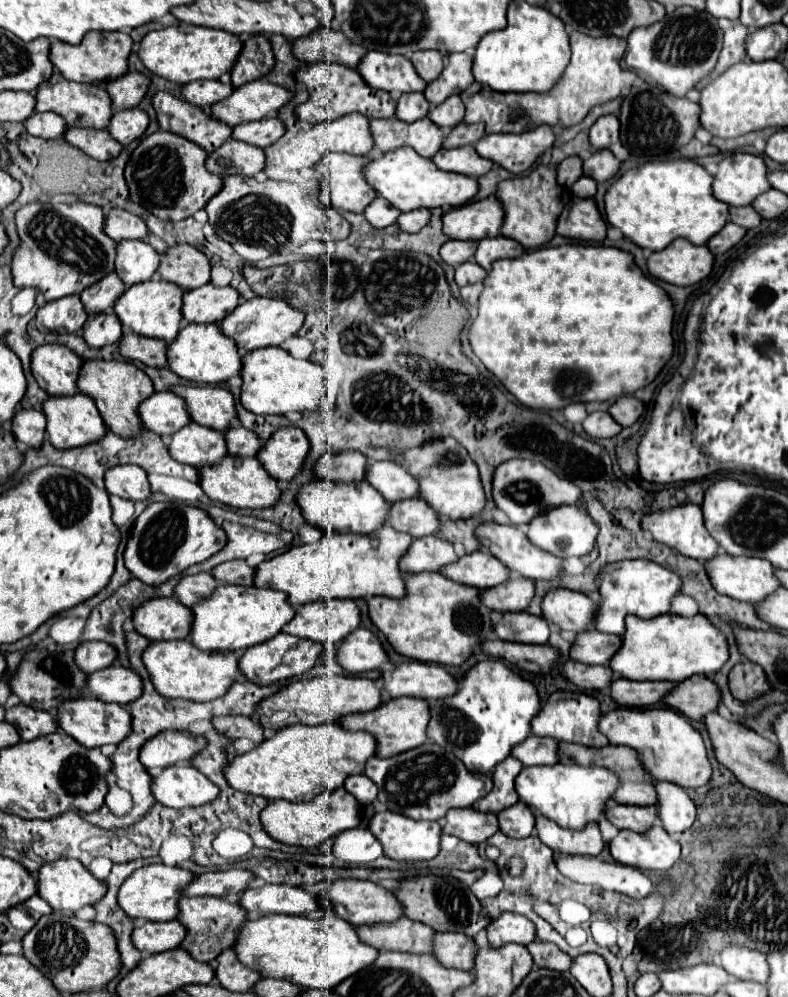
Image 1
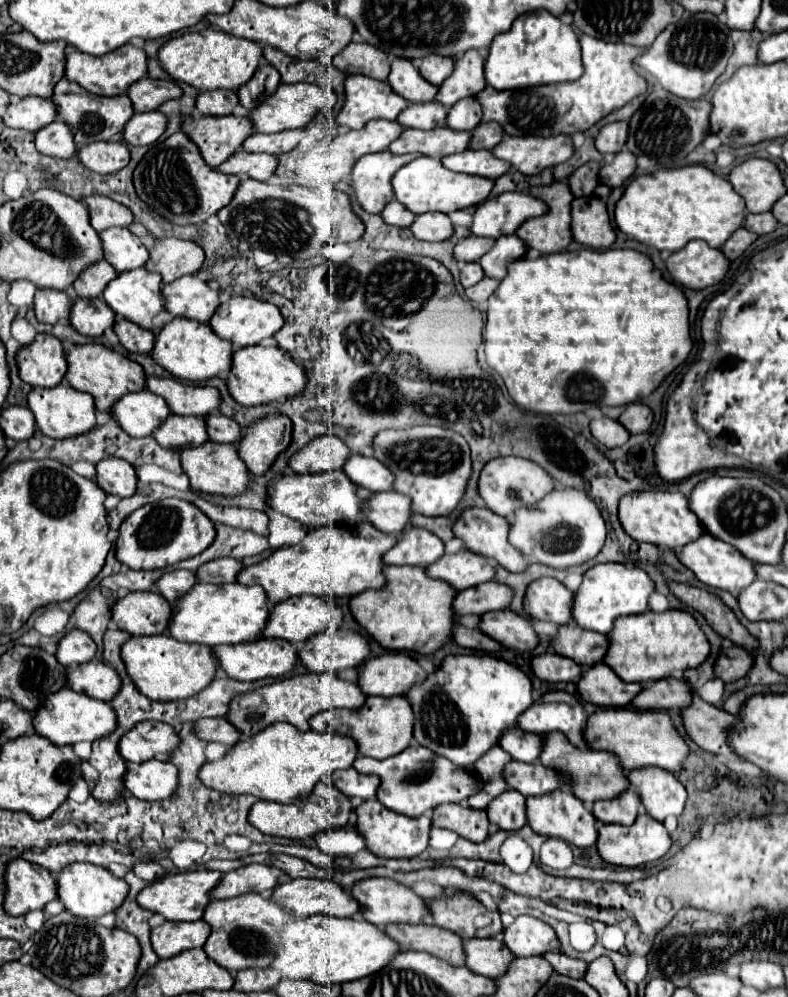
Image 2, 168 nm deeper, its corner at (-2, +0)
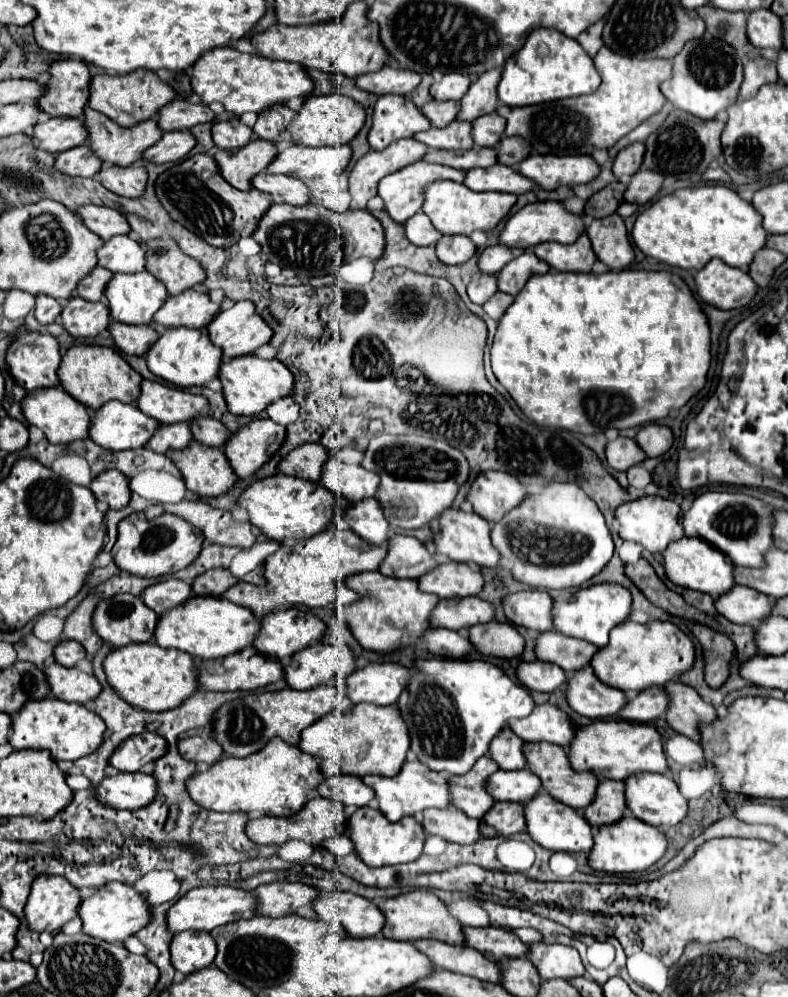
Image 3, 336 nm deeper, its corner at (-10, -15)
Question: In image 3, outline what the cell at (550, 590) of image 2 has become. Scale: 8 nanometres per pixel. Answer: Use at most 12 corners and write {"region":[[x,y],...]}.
{"region":[[521,591],[503,599],[513,625],[553,631],[547,591]]}

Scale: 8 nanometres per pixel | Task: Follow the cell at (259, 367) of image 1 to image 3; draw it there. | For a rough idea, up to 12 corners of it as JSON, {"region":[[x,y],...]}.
{"region":[[245,355],[221,365],[233,415],[255,417],[295,389],[277,359]]}

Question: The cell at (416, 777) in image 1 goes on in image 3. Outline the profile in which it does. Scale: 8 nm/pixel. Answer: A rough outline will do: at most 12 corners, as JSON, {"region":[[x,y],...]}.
{"region":[[407,761],[365,775],[389,821],[453,807],[449,777]]}

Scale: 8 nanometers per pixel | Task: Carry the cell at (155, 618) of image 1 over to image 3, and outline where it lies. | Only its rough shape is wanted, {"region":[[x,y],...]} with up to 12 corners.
{"region":[[141,597],[103,599],[97,635],[113,645],[147,643],[159,615]]}

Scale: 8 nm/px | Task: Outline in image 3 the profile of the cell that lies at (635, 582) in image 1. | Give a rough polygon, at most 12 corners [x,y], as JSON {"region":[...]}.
{"region":[[619,583],[555,603],[555,631],[601,649],[633,611]]}

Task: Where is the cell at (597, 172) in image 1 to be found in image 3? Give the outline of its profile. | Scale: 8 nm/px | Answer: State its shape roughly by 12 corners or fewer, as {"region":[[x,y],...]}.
{"region":[[639,169],[623,197],[627,203],[645,205],[661,189],[663,177]]}

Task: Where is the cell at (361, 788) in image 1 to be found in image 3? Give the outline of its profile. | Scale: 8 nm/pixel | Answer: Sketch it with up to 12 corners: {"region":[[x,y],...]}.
{"region":[[351,775],[327,777],[317,791],[343,805],[367,807],[375,791]]}

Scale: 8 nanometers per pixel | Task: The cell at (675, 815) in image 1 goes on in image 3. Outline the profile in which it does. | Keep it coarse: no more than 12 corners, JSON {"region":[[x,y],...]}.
{"region":[[669,775],[625,781],[629,811],[673,827],[687,799]]}

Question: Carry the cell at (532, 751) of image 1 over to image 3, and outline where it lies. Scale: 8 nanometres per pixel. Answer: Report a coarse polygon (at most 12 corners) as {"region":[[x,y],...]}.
{"region":[[511,729],[493,739],[491,757],[505,771],[527,769],[523,741]]}

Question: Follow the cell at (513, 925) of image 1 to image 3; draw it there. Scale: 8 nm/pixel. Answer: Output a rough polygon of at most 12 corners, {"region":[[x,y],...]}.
{"region":[[529,945],[541,979],[571,979],[585,971],[577,949]]}

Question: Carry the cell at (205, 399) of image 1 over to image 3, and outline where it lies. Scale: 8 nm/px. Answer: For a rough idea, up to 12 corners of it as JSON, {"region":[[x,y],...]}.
{"region":[[141,383],[137,407],[163,425],[209,415],[203,395]]}

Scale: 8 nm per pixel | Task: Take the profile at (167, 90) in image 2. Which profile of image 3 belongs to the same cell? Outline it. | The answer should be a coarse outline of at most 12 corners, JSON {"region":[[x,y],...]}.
{"region":[[173,99],[157,113],[161,131],[213,121],[205,103]]}

